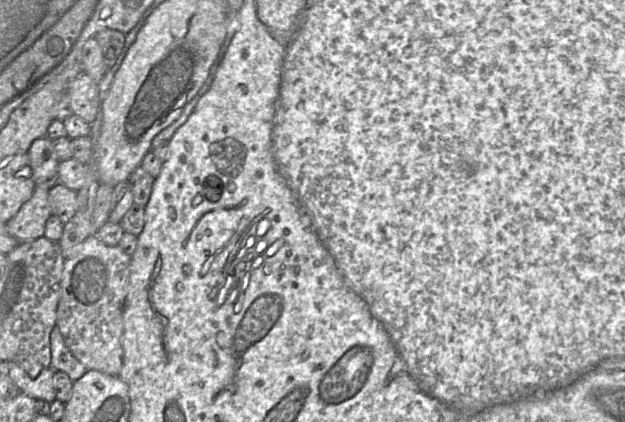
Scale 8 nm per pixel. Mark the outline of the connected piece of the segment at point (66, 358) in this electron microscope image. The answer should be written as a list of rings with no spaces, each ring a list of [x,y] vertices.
[[[53,327],[50,334],[51,368],[65,372],[71,381],[81,378],[87,368],[81,364],[66,346],[59,327]]]

